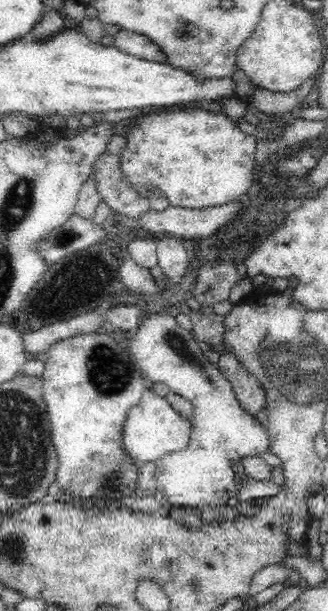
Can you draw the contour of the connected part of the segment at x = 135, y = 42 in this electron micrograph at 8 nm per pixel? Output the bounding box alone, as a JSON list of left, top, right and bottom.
[112,29,166,63]

